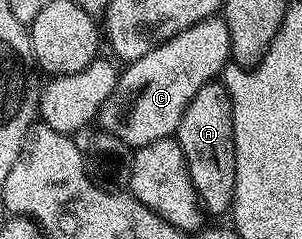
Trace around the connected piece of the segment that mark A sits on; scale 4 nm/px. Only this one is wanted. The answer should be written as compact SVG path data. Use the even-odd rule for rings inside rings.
M220 80L201 87L195 99L187 103L187 111L183 111L183 119L177 128L175 140L185 152L187 171L191 175L191 183L195 187L197 198L201 201L202 210L206 214L214 213L217 217L223 216L224 213L226 216L233 208L235 195L235 139L233 138L233 104Z

